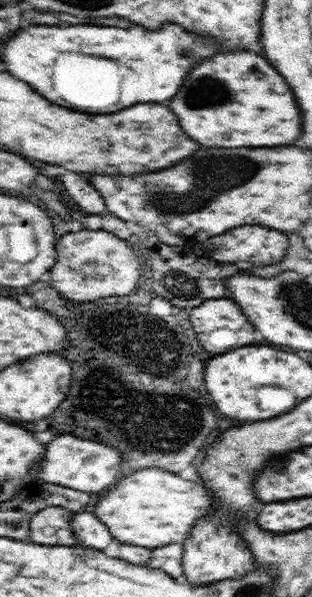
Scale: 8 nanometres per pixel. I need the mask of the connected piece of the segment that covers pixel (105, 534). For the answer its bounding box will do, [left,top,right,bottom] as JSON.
[71,508,115,551]

